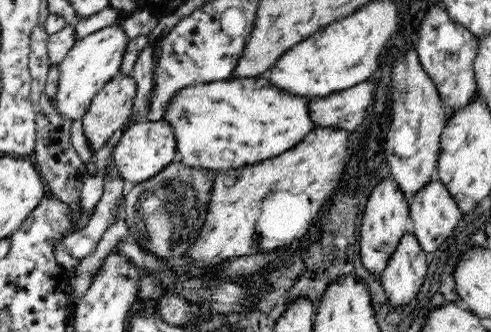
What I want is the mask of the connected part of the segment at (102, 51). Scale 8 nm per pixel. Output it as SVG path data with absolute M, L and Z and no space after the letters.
M118 24L115 26L99 29L97 32L92 32L89 36L78 40L71 50L66 54L63 62L59 65L59 92L55 96L55 111L63 116L63 119L82 120L87 113L91 102L95 96L101 92L110 80L120 74L120 68L124 57L125 49L128 47L130 38L127 33Z

